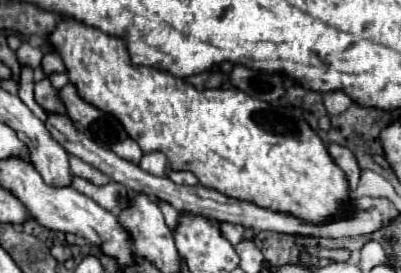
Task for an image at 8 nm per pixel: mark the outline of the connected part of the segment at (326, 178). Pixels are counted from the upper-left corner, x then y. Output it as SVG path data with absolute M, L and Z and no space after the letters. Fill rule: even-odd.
M62 20L58 24L58 30L54 30L54 34L50 34L50 44L58 50L60 58L64 60L66 68L68 68L68 78L72 84L76 84L78 88L78 94L82 94L82 98L86 98L86 102L98 106L100 110L106 110L110 114L114 114L122 126L126 128L126 132L142 146L144 154L148 152L154 152L154 150L160 150L168 156L170 160L170 166L174 170L190 170L192 174L196 174L198 182L206 188L214 188L214 190L220 190L222 194L226 196L232 196L232 198L240 198L240 200L246 200L246 202L252 202L260 208L266 208L266 210L274 210L274 212L282 212L282 214L290 214L302 222L308 222L308 224L328 224L332 222L334 218L338 218L344 208L348 206L350 202L350 186L348 186L348 180L346 180L346 174L342 172L342 168L332 160L332 156L328 154L328 148L324 146L324 142L320 140L320 136L316 136L316 132L310 128L310 124L302 118L294 118L294 114L286 108L286 124L284 124L284 106L272 106L268 102L262 102L262 100L254 100L250 98L246 92L242 90L234 90L234 88L228 88L228 90L196 90L194 86L186 84L182 78L174 78L170 72L166 70L160 70L158 74L158 68L150 68L150 66L136 66L132 64L130 56L128 56L128 48L126 48L126 42L122 38L116 38L116 36L108 36L104 34L102 30L98 28L90 28L82 22L76 22L76 20Z

